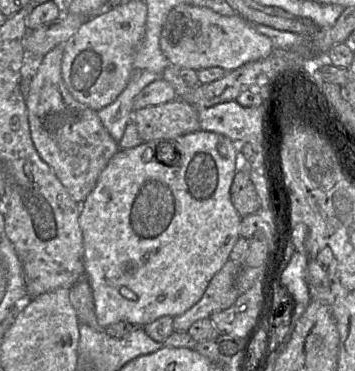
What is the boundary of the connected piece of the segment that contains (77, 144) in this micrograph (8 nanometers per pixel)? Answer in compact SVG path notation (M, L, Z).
M59 44L34 63L32 77L28 76L25 104L37 152L69 195L81 204L120 147L103 126L97 111L78 102L68 91L61 74L63 54L64 44Z

